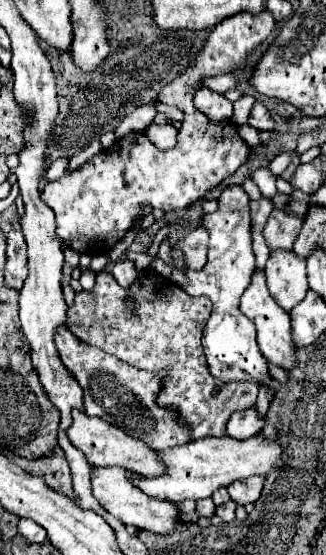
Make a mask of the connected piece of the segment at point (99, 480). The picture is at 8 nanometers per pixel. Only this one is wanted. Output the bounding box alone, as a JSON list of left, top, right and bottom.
[92,466,178,534]

